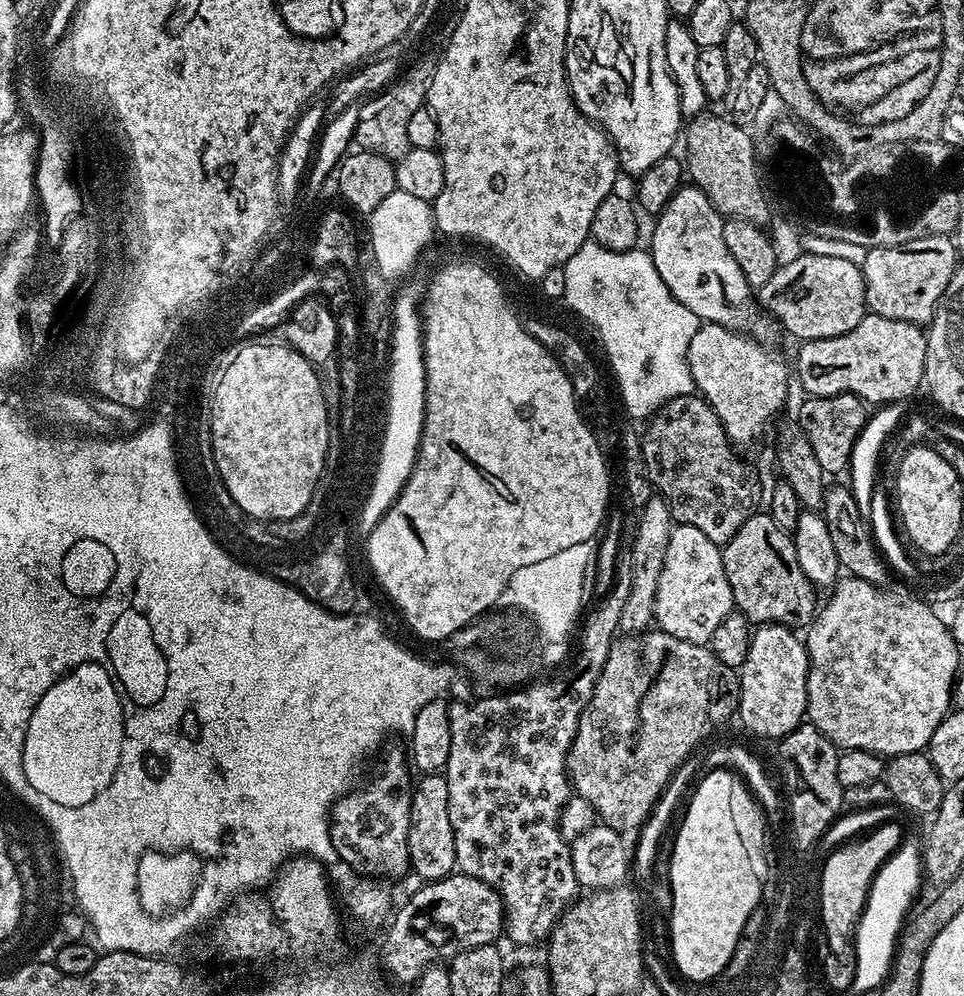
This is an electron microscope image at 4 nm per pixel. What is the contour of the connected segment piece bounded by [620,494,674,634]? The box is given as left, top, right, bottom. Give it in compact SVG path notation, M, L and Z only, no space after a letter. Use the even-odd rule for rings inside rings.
M658 494L651 496L648 502L639 509L640 521L636 524L636 537L632 540L632 581L630 598L622 606L620 627L628 634L643 634L653 627L652 603L658 590L658 578L662 574L662 562L666 562L666 546L670 546L670 534L674 527L672 511Z

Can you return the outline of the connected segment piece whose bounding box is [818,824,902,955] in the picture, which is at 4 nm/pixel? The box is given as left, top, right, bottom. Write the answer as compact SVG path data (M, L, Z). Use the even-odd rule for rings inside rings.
M884 824L873 830L869 836L840 848L828 856L824 872L819 873L821 880L820 921L822 932L828 939L827 951L834 955L851 953L856 939L856 930L867 902L868 891L876 872L891 858L892 853L901 845L902 834L896 824Z

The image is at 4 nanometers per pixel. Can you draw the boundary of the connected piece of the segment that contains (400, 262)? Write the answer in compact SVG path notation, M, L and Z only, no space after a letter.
M396 189L369 213L370 244L376 262L375 269L388 281L404 275L416 262L420 252L431 242L436 234L435 215L429 201L417 198L414 194Z

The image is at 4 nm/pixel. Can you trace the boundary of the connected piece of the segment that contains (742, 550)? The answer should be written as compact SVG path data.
M753 514L740 527L738 534L734 534L734 538L730 538L730 542L722 548L724 569L726 578L730 582L735 611L741 612L754 626L783 624L784 627L793 630L807 629L818 612L817 589L810 582L810 578L802 574L802 566L798 566L798 554L794 550L791 535L782 526L778 526L775 515L760 515Z

